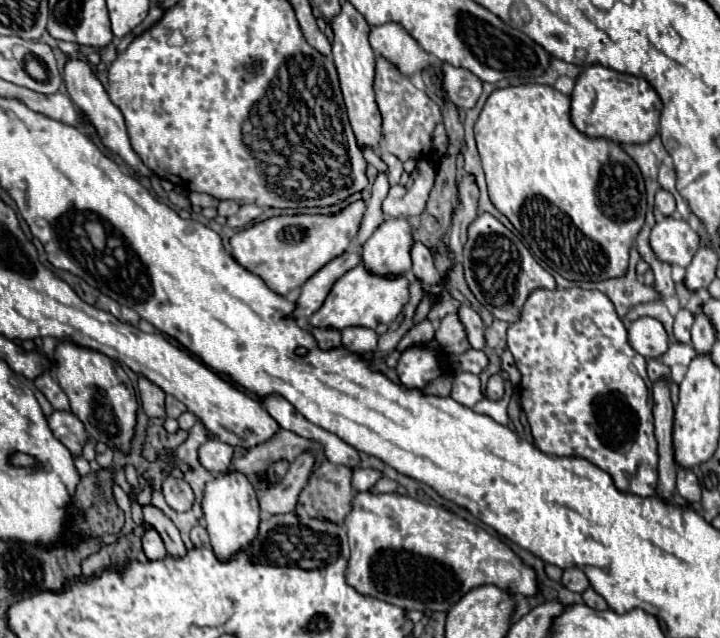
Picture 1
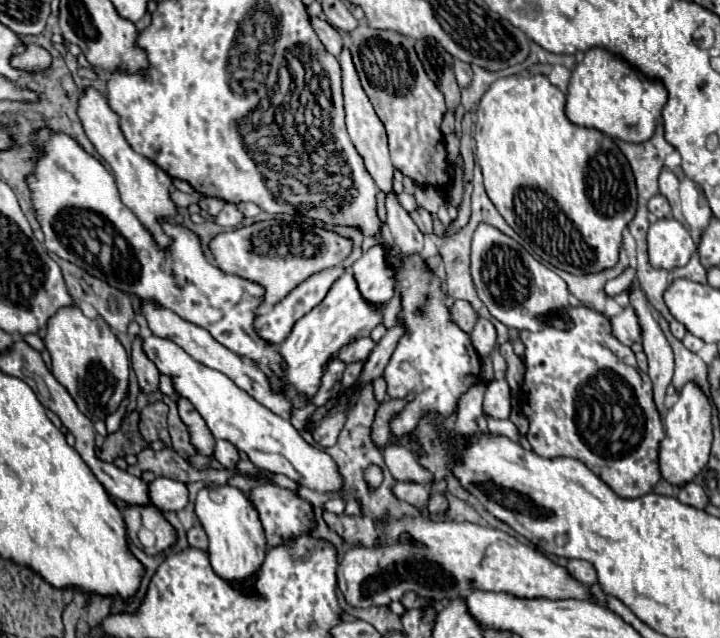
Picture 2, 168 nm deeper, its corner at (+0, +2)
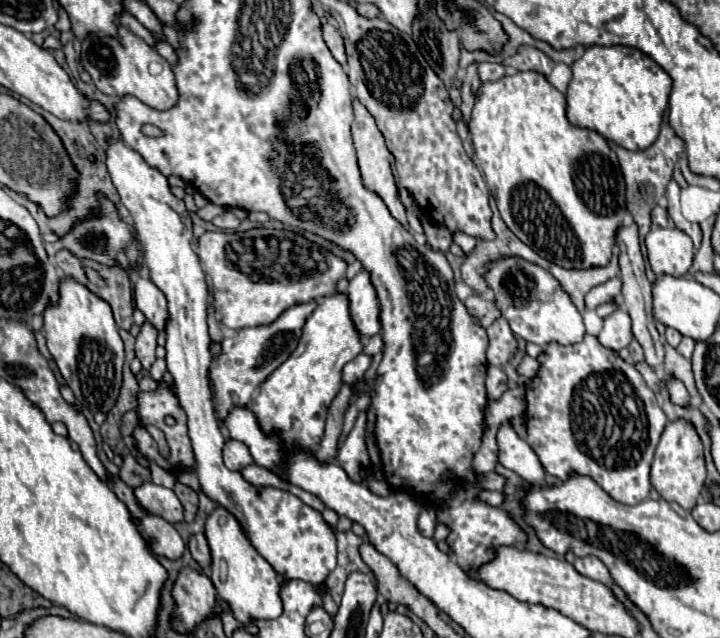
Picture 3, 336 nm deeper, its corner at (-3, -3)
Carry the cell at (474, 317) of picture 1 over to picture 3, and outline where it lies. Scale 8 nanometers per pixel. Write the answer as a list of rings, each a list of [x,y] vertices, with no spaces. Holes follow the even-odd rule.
[[[498,318],[492,326],[486,328],[490,346],[488,346],[488,364],[504,366],[518,350],[518,340],[508,326],[506,318]]]

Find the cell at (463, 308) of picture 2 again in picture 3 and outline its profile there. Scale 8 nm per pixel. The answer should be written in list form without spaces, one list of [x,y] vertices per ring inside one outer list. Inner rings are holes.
[[[470,294],[466,300],[464,300],[468,312],[478,318],[480,326],[488,328],[496,318],[500,318],[500,310],[496,306],[494,300],[484,300],[480,294]]]

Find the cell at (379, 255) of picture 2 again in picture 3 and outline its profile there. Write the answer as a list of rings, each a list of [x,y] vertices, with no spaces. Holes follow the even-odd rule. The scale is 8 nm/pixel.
[[[358,272],[348,286],[348,302],[350,302],[350,318],[360,334],[360,338],[372,338],[374,334],[380,334],[380,308],[376,290],[370,282],[368,272]]]

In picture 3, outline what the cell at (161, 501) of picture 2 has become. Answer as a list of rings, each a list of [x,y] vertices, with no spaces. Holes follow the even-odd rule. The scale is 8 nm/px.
[[[144,482],[142,486],[134,488],[134,496],[144,512],[160,516],[170,524],[176,524],[182,520],[182,504],[174,494],[174,490],[156,486],[154,482]]]

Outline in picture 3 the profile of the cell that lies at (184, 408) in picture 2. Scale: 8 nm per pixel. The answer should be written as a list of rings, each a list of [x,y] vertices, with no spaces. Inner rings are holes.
[[[110,140],[106,164],[122,204],[130,210],[136,222],[136,240],[142,246],[150,280],[162,290],[168,302],[168,326],[164,326],[166,364],[172,374],[180,406],[188,414],[188,436],[196,454],[196,474],[202,492],[210,500],[224,506],[240,522],[252,546],[282,578],[296,578],[314,586],[322,586],[328,574],[336,568],[336,536],[334,530],[324,522],[322,514],[286,490],[272,486],[252,486],[240,472],[230,472],[222,462],[224,436],[214,414],[208,380],[208,370],[212,364],[212,352],[208,350],[212,340],[206,326],[208,286],[200,260],[190,246],[192,222],[184,200],[170,192],[164,174],[148,166],[138,152],[120,140]]]

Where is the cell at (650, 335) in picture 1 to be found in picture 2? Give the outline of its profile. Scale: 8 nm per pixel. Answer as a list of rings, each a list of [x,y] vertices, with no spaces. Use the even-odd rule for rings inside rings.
[[[627,307],[621,315],[611,317],[613,335],[627,347],[633,343],[641,343],[641,325],[637,325],[637,313],[633,313],[631,307]]]

